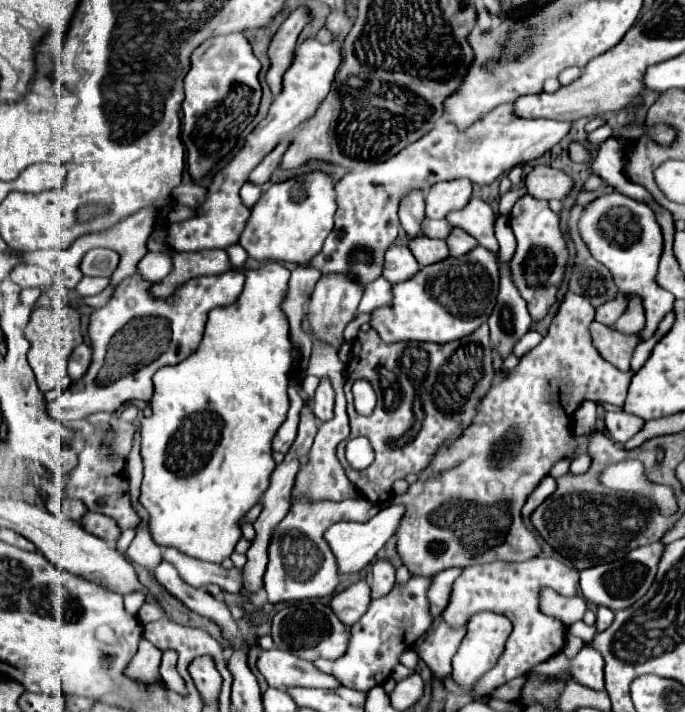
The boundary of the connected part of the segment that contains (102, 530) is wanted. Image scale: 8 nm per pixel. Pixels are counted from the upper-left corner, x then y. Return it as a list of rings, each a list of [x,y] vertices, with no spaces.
[[[88,512],[86,518],[82,518],[82,526],[90,534],[94,534],[94,536],[110,542],[110,544],[114,544],[122,534],[122,530],[118,528],[118,524],[112,518],[108,518],[104,514],[98,514],[98,512]]]

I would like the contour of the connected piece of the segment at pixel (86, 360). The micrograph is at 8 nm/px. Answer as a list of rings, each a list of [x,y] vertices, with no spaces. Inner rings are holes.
[[[88,344],[76,346],[76,350],[72,352],[72,358],[70,358],[70,366],[68,366],[70,378],[80,380],[86,374],[90,362],[92,362],[92,348]]]

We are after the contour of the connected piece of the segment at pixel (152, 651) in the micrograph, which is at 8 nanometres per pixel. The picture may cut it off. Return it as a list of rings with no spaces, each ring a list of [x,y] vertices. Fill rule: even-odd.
[[[140,640],[138,652],[126,666],[124,676],[128,676],[130,680],[134,680],[138,684],[144,684],[144,686],[158,684],[160,682],[160,672],[158,672],[160,660],[162,660],[162,652],[148,640]]]

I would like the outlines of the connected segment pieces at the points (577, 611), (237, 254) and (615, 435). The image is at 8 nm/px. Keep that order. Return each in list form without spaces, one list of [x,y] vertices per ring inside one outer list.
[[[542,588],[540,590],[540,610],[546,616],[558,618],[566,628],[570,628],[574,622],[582,620],[586,612],[586,602],[582,596],[560,596],[552,588]]]
[[[230,246],[228,250],[228,256],[230,256],[230,262],[234,264],[234,266],[238,266],[238,268],[244,268],[244,264],[246,264],[246,258],[248,258],[248,254],[246,254],[246,250],[242,248],[242,246]]]
[[[608,412],[606,414],[606,428],[610,430],[610,436],[614,442],[620,442],[620,444],[628,442],[642,426],[644,426],[644,420],[630,412]]]

